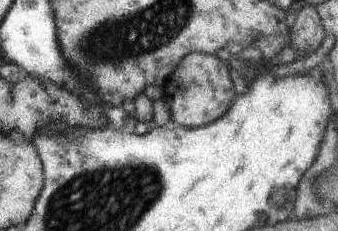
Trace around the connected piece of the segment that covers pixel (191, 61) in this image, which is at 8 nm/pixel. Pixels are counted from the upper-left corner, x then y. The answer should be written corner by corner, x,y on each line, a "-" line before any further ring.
191,53
181,59
181,65
176,67
171,78
163,85
163,97
170,108
173,125
180,124
189,128
207,126
220,119
232,107
237,94
233,90
230,64
215,55
203,53

